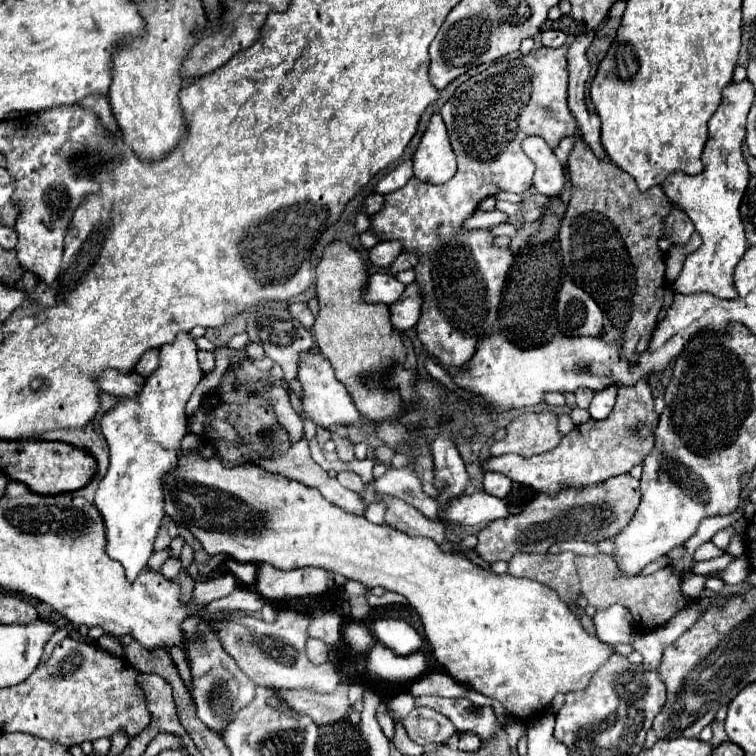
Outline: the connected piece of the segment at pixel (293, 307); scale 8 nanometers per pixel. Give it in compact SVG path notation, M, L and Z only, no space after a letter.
M294 302L294 304L290 304L290 314L296 318L296 320L300 320L300 324L304 326L304 328L312 328L314 326L314 316L312 316L312 312L310 312L310 308L308 308L308 304L304 304L304 302Z

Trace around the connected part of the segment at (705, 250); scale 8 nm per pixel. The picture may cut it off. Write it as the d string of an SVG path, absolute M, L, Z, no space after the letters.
M742 80L738 84L730 82L722 92L722 106L714 112L708 122L710 138L702 152L704 170L696 176L672 172L662 184L666 196L690 216L696 226L696 232L702 236L702 246L686 258L684 268L674 282L680 294L694 294L696 290L726 300L736 300L736 286L732 286L734 268L748 250L738 206L750 178L748 164L742 158L740 146L746 136L746 116L750 112L752 100L754 86L748 80Z

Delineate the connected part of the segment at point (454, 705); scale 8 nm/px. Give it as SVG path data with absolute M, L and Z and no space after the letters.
M422 696L416 698L416 706L430 706L436 712L444 714L460 732L470 730L482 738L482 742L490 740L498 730L500 722L492 710L492 706L474 706L466 698L436 698L436 696Z

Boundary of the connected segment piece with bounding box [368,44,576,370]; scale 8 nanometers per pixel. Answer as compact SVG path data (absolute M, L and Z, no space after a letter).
M568 44L560 48L542 46L522 58L490 66L488 70L460 84L440 110L448 128L452 150L458 160L454 178L450 178L446 184L426 184L418 178L410 178L400 190L386 194L382 208L370 216L368 230L374 232L380 242L398 240L402 242L402 252L418 254L418 264L414 270L418 272L416 284L420 286L422 294L422 310L416 322L416 334L426 350L426 356L448 370L462 370L466 362L472 360L480 338L492 334L492 326L498 316L498 304L502 300L502 288L514 262L512 250L494 246L496 236L490 230L466 230L464 220L468 220L476 212L478 204L488 196L494 196L498 192L524 194L532 188L534 166L522 152L524 138L540 136L554 150L562 138L572 136L576 130L576 120L566 104L566 48Z

